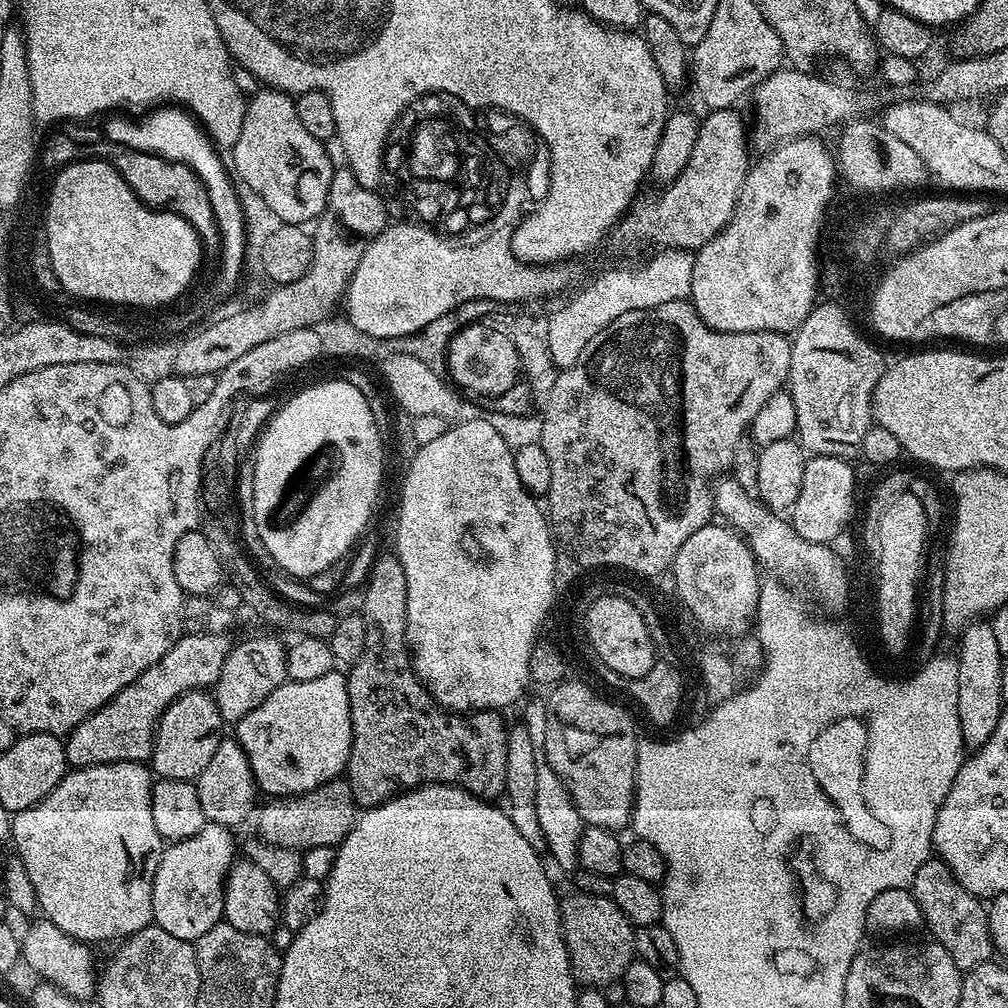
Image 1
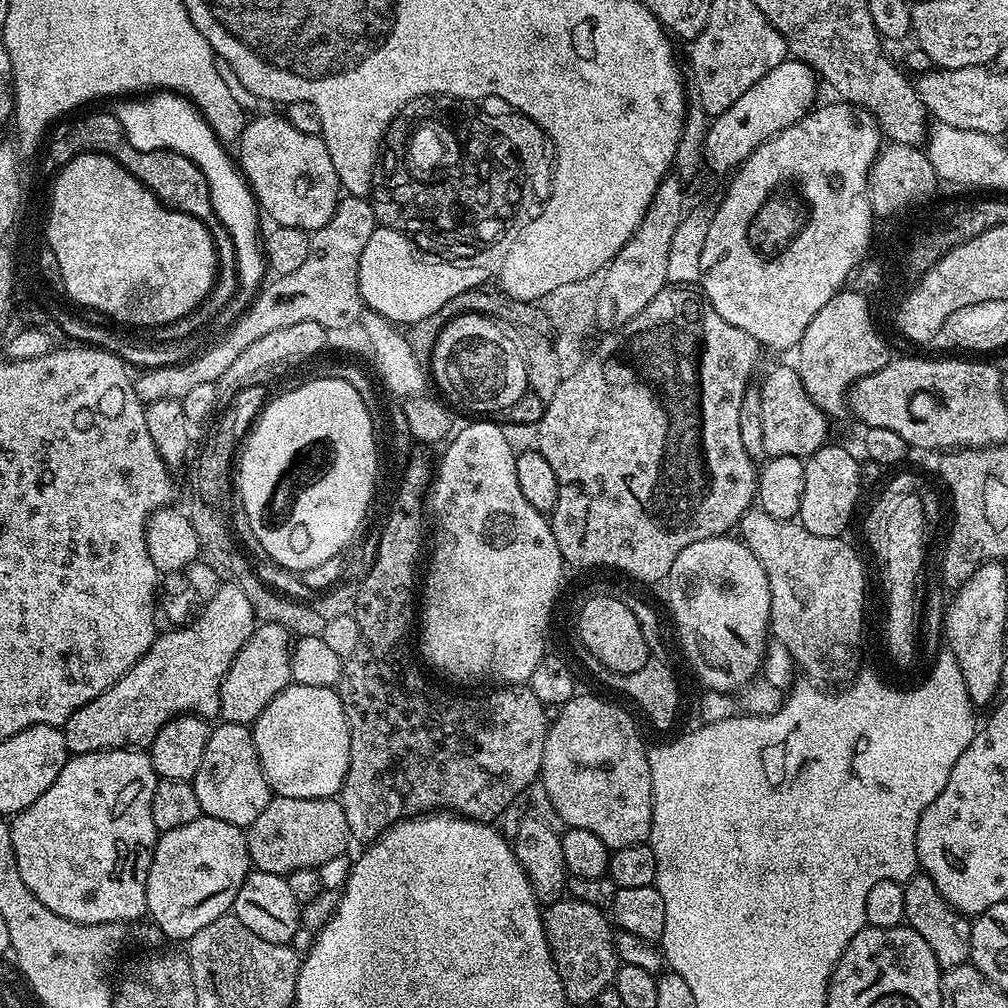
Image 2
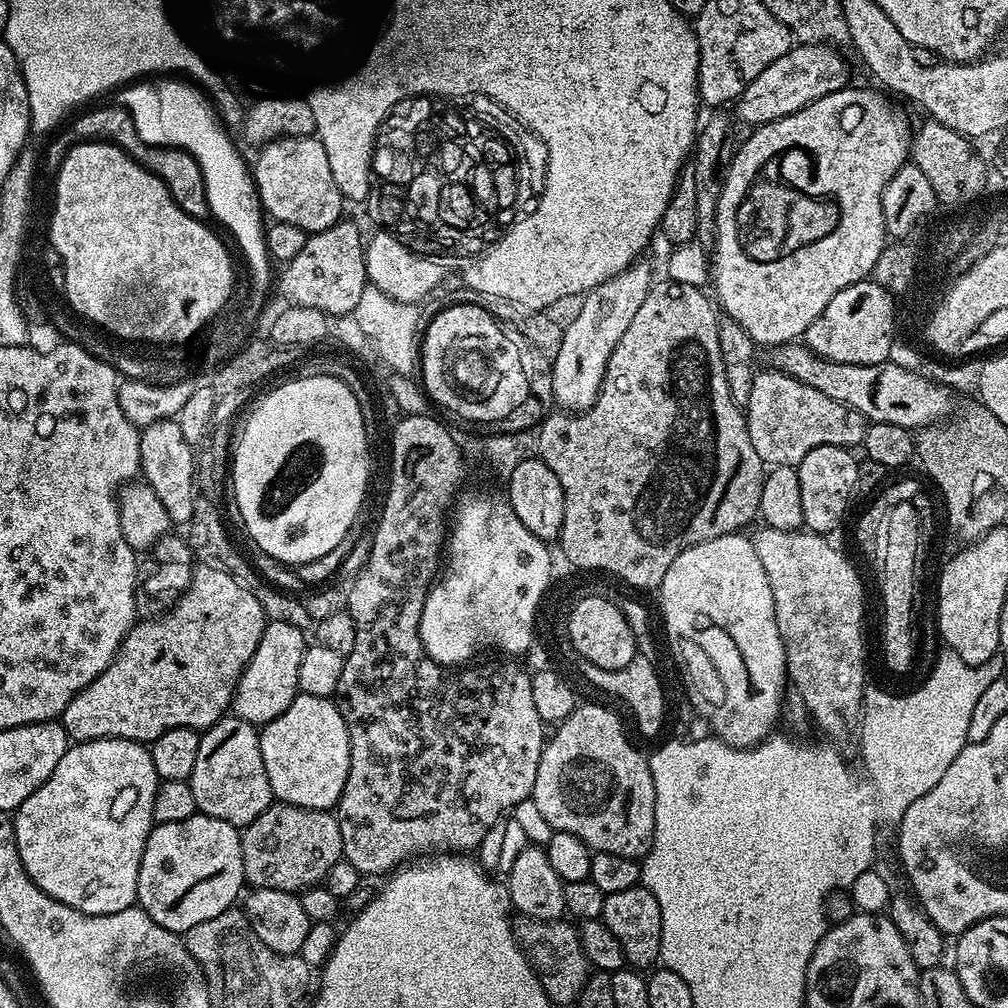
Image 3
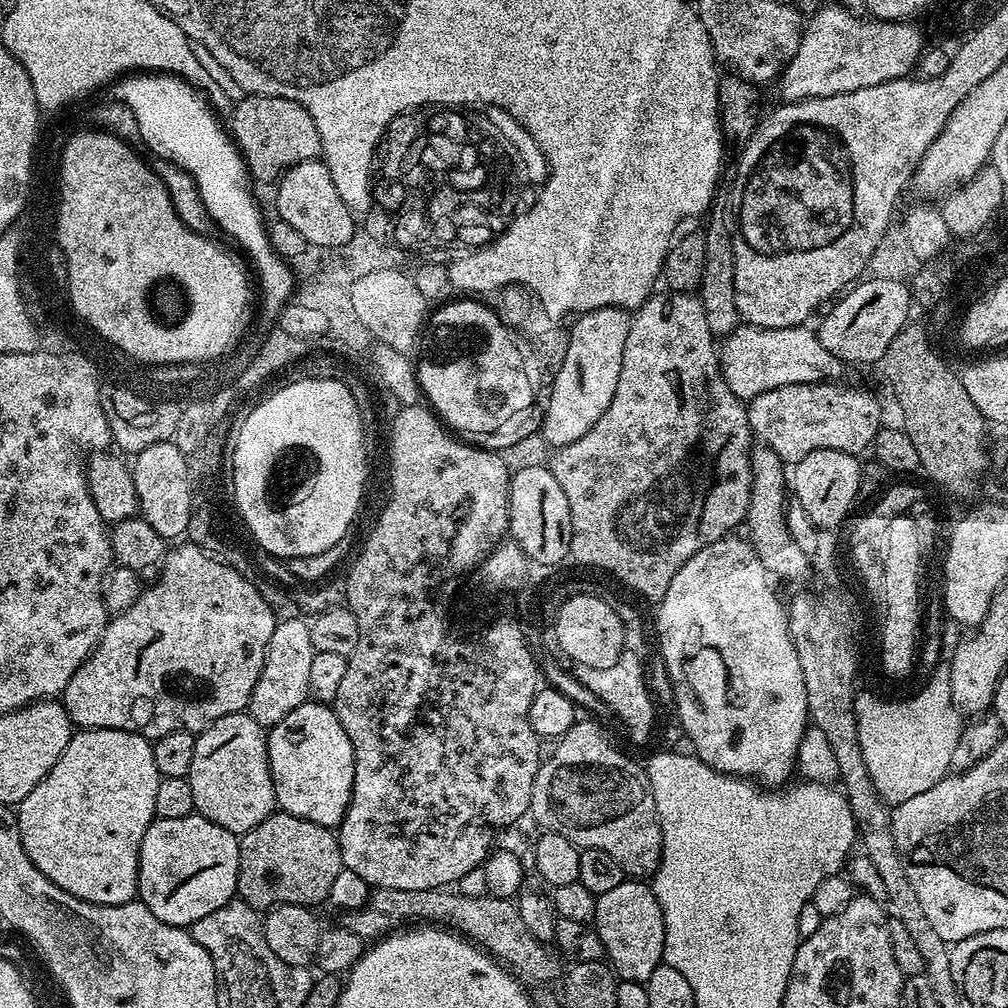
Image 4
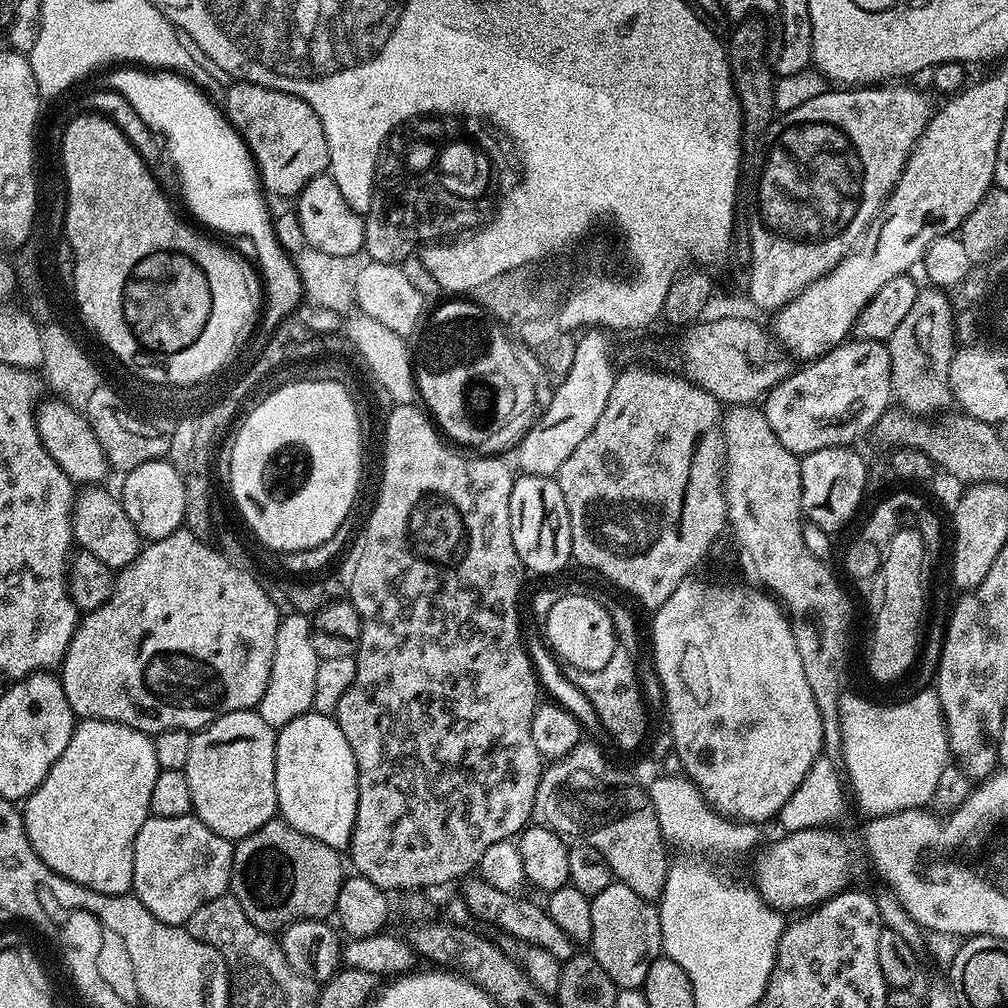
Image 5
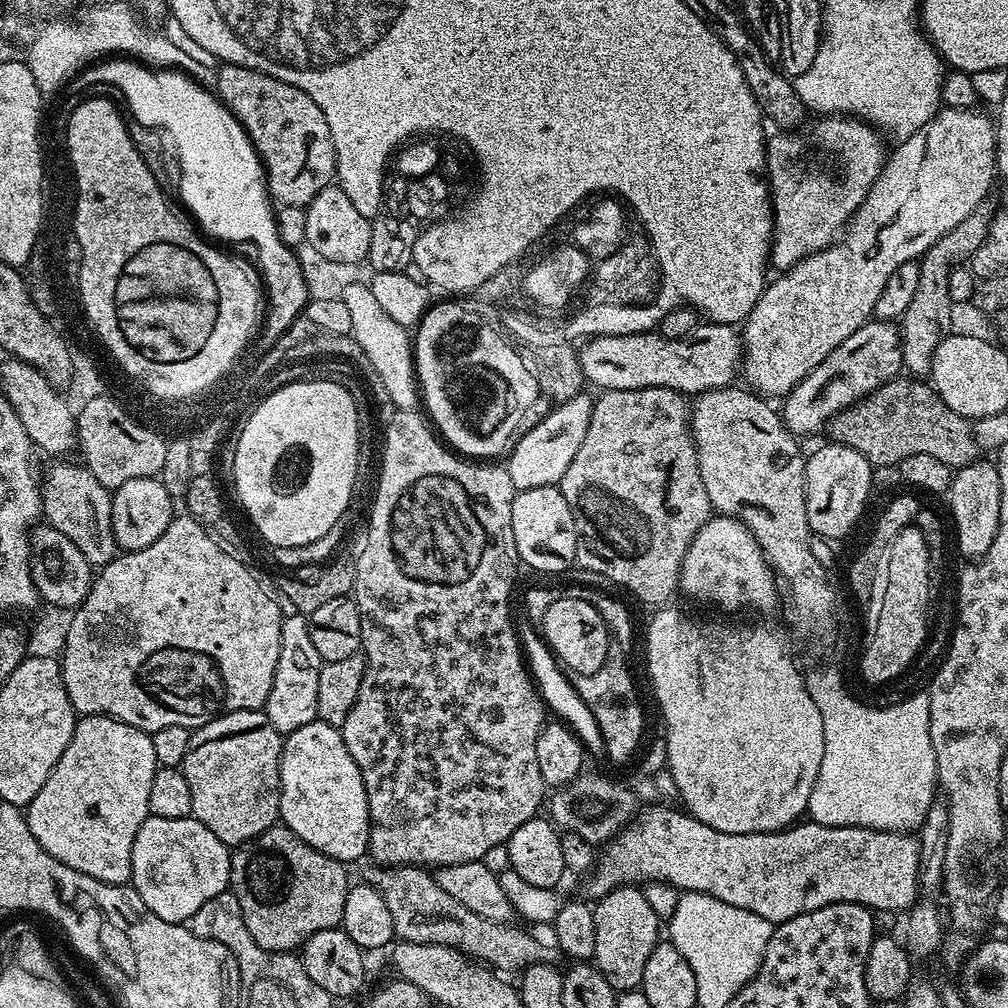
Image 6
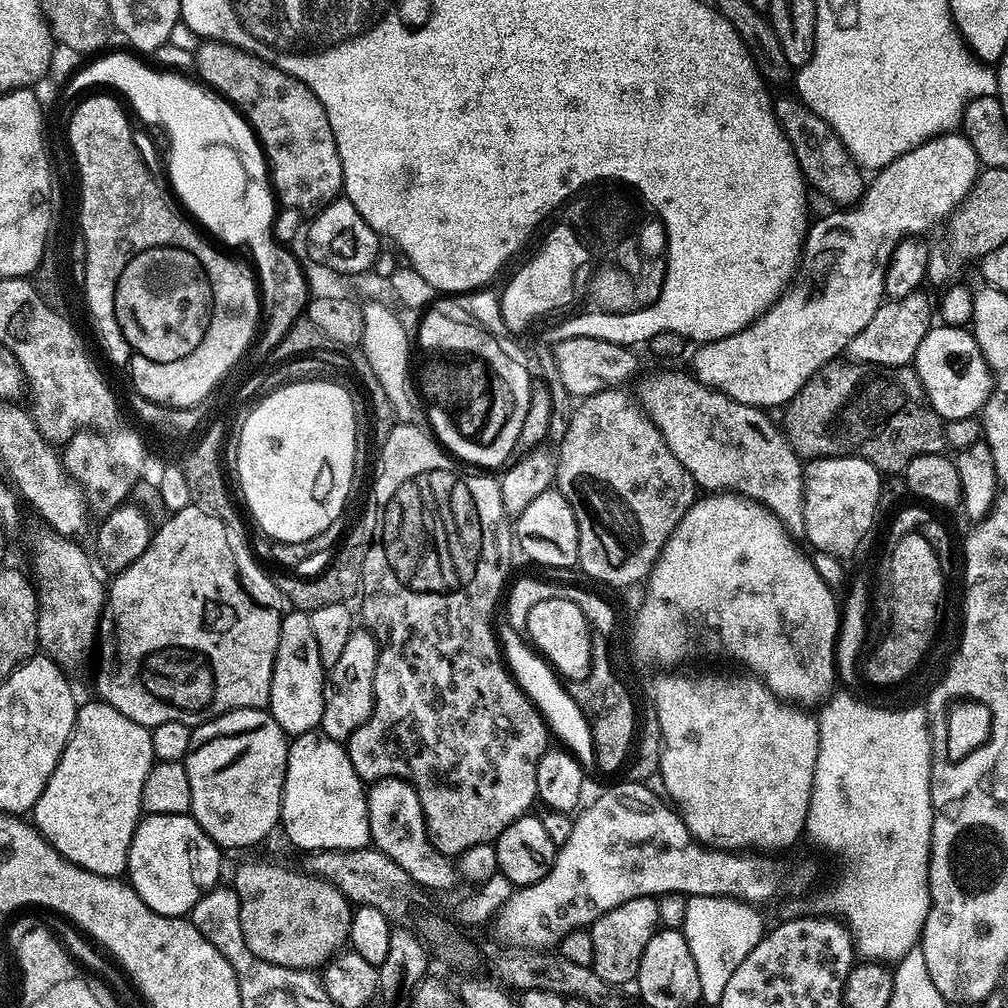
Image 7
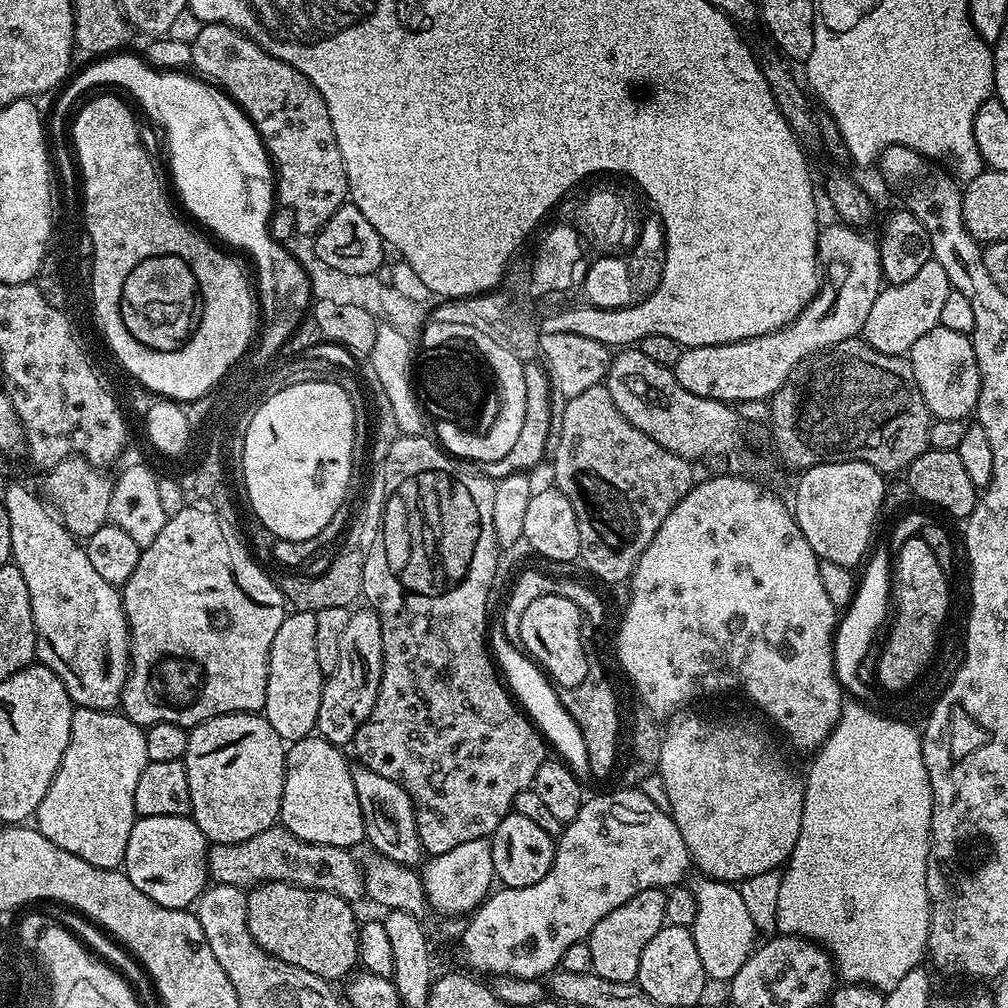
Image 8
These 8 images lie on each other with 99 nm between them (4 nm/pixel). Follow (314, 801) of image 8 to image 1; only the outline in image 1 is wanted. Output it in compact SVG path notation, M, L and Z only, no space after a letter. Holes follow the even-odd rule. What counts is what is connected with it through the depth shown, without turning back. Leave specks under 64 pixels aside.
M333 670L330 674L322 674L322 678L314 678L310 682L288 680L282 686L278 686L278 690L274 690L274 694L270 694L270 698L266 698L266 702L262 702L262 706L250 710L250 714L246 714L241 720L237 720L234 731L236 731L234 732L235 740L240 743L246 758L250 762L250 770L256 779L257 789L261 793L269 792L267 794L269 797L296 796L299 792L309 792L326 782L337 779L347 769L350 750L352 749L352 719L350 718L350 698L348 697L348 682L345 673L340 670Z

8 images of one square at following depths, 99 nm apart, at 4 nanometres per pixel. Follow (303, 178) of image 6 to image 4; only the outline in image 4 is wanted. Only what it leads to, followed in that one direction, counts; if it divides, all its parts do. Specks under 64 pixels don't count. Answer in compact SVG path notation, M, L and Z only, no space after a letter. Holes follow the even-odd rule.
M255 94L240 99L244 100L237 99L230 113L230 135L253 181L279 181L295 164L315 160L321 155L318 126L314 126L314 118L310 118L308 111L296 100Z

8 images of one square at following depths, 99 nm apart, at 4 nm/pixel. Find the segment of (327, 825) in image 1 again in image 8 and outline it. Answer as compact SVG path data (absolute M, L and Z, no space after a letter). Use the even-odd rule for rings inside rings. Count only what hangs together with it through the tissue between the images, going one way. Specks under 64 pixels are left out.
M267 880L248 892L246 922L262 950L318 978L337 982L343 981L357 967L360 958L360 929L352 908L349 901L332 892L303 888L281 880Z

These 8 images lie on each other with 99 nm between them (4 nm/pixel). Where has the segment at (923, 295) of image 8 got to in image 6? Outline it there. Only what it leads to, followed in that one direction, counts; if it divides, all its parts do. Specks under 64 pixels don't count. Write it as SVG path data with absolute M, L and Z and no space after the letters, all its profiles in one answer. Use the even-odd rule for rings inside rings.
M853 338L843 340L838 347L819 364L798 386L794 386L787 396L783 397L782 419L785 428L797 438L805 438L811 432L816 432L820 427L827 425L831 417L838 412L837 406L820 404L820 396L828 392L828 380L833 380L844 392L860 392L867 394L873 388L879 388L885 380L893 379L894 372L890 369L899 365L902 360L902 344L896 340L860 340Z

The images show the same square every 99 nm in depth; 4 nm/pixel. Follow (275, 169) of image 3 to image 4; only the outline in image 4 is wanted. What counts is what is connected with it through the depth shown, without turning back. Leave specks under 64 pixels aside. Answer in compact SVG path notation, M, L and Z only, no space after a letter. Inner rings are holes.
M323 159L295 164L280 177L275 188L275 215L290 222L290 226L294 226L294 230L298 230L298 234L302 234L302 238L306 238L311 247L340 250L336 248L357 239L357 217L348 209L346 202L342 202L342 197L338 195L338 186L334 186L334 178L330 178L330 170L324 165Z

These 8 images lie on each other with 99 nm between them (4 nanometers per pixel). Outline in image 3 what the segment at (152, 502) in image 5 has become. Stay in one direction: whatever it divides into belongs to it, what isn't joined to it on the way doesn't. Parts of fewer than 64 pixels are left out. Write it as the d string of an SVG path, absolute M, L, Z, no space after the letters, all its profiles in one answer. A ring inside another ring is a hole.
M179 419L156 420L147 424L140 434L140 470L143 479L158 494L158 502L166 508L166 514L173 525L187 525L192 518L194 498L192 479L195 459L188 457L186 438L182 438L183 423Z

